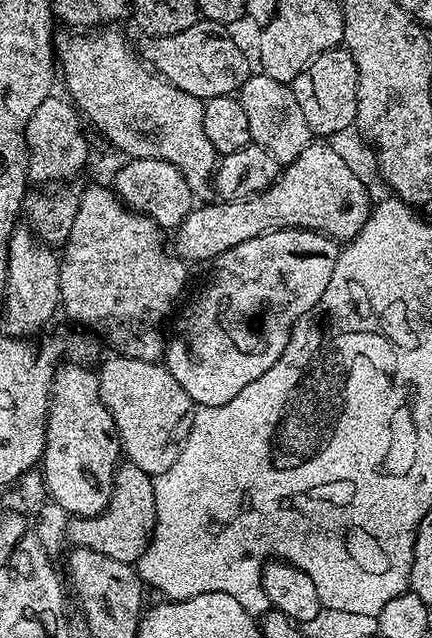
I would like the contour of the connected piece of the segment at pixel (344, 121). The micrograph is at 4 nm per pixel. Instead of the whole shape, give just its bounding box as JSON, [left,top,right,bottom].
[290,47,358,139]

